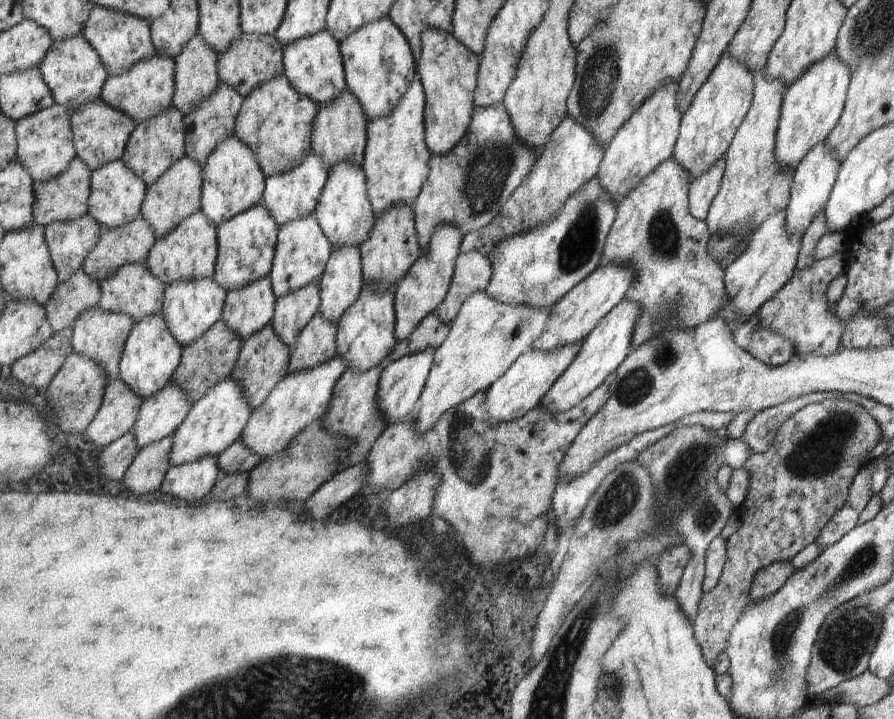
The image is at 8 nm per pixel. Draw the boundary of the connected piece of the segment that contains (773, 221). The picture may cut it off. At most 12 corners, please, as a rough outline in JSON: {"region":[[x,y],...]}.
{"region":[[767,216],[726,265],[732,333],[793,276],[801,232]]}

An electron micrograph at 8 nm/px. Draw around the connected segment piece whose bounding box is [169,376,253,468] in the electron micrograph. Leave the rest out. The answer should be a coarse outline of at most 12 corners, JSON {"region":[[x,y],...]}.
{"region":[[229,376],[194,404],[169,468],[217,458],[253,406]]}

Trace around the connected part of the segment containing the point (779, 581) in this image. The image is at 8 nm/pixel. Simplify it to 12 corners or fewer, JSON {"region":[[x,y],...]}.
{"region":[[785,561],[772,562],[755,574],[749,600],[773,596],[793,568]]}

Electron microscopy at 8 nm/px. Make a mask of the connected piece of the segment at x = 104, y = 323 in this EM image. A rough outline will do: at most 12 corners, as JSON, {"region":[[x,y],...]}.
{"region":[[85,310],[73,328],[73,350],[103,366],[120,362],[134,322],[127,314]]}

